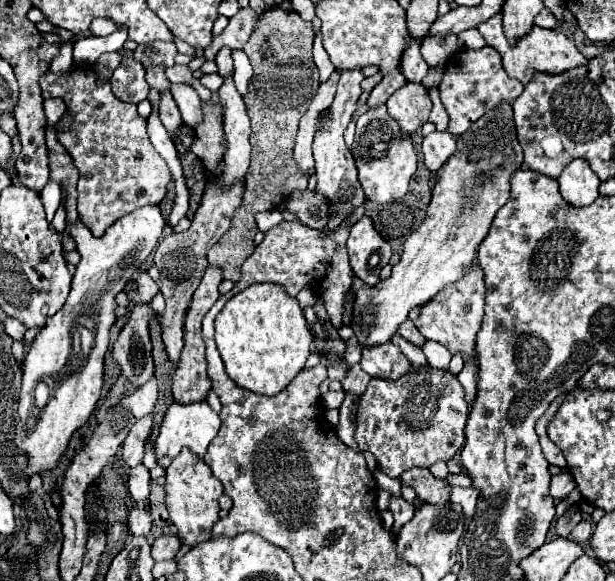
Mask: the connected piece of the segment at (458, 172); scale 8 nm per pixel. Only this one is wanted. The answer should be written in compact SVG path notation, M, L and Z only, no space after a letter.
M511 103L499 105L493 113L485 113L469 133L457 137L457 153L453 153L453 157L449 157L449 161L437 171L437 183L433 187L425 221L405 241L400 261L393 267L391 277L379 281L377 287L369 287L357 277L353 281L357 299L351 327L363 347L391 341L413 307L427 303L445 285L463 277L463 269L473 265L477 247L485 239L495 213L509 199L509 177L521 165L523 149L515 135Z

